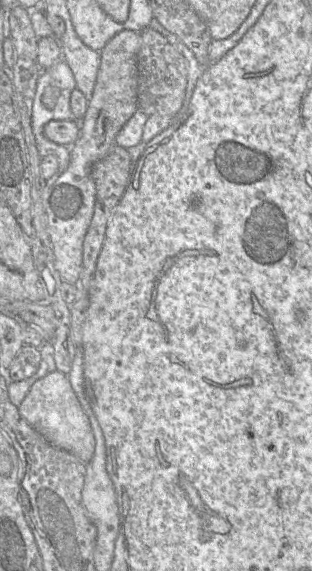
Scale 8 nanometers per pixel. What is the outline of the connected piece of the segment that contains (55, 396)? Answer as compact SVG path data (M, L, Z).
M54 371L37 380L18 407L18 411L30 426L56 448L70 452L84 464L92 459L95 450L93 430L67 375Z

